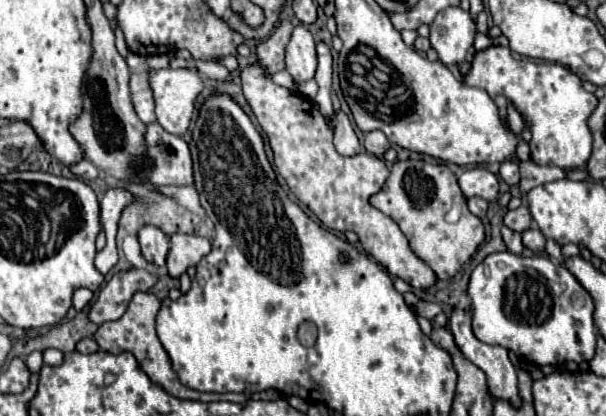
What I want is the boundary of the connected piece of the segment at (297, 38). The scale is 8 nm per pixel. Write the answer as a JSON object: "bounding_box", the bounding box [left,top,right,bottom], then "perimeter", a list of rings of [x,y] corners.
{"bounding_box":[286,26,316,82],"perimeter":[[[296,26],[286,48],[286,70],[294,82],[306,82],[314,78],[316,70],[316,48],[314,38],[304,26]]]}

